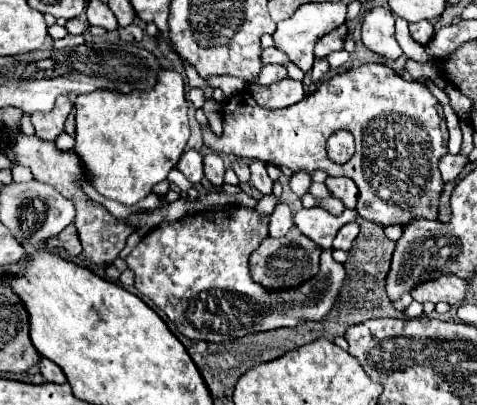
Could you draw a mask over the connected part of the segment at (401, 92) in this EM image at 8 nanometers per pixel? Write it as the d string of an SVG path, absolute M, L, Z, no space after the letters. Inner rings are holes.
M368 63L338 73L322 81L314 93L306 95L294 107L282 107L282 109L260 107L256 99L250 95L250 91L244 89L232 95L222 107L222 135L216 135L210 125L202 127L200 131L204 145L216 153L236 155L242 159L258 159L262 163L288 167L292 171L314 173L322 169L328 175L350 177L360 189L360 199L356 209L360 217L372 223L406 225L410 223L412 217L436 219L438 215L438 199L444 187L444 181L438 171L438 159L448 153L448 129L446 129L444 109L440 101L426 89L426 85L404 79L390 65ZM338 129L346 129L356 137L356 153L344 165L330 161L324 147L328 137Z

